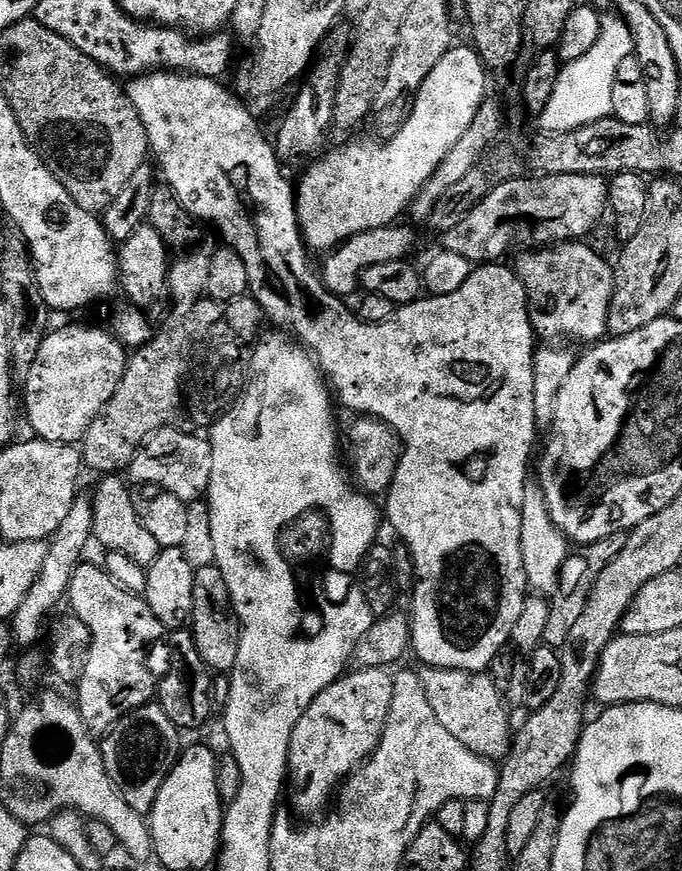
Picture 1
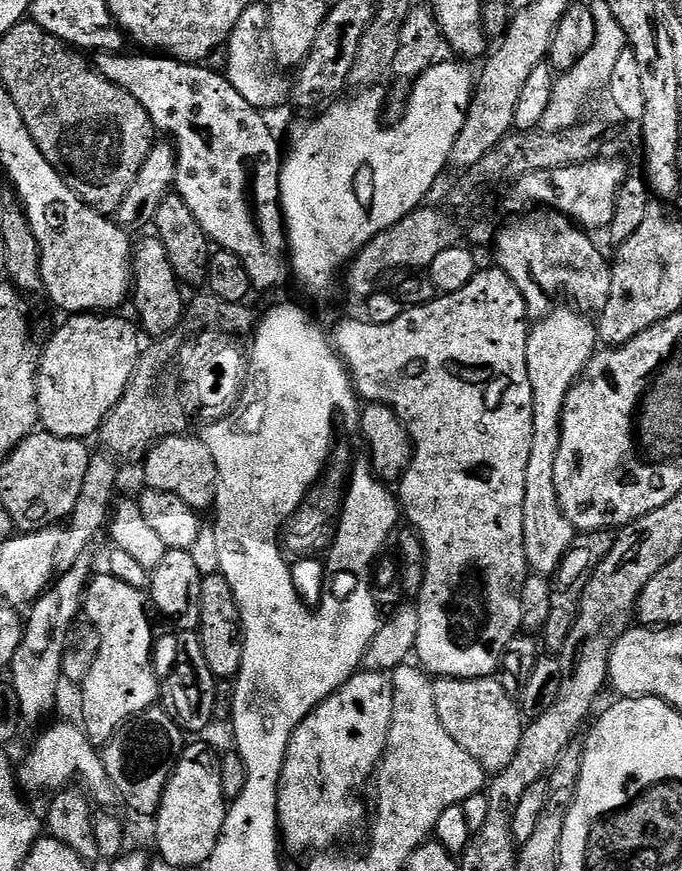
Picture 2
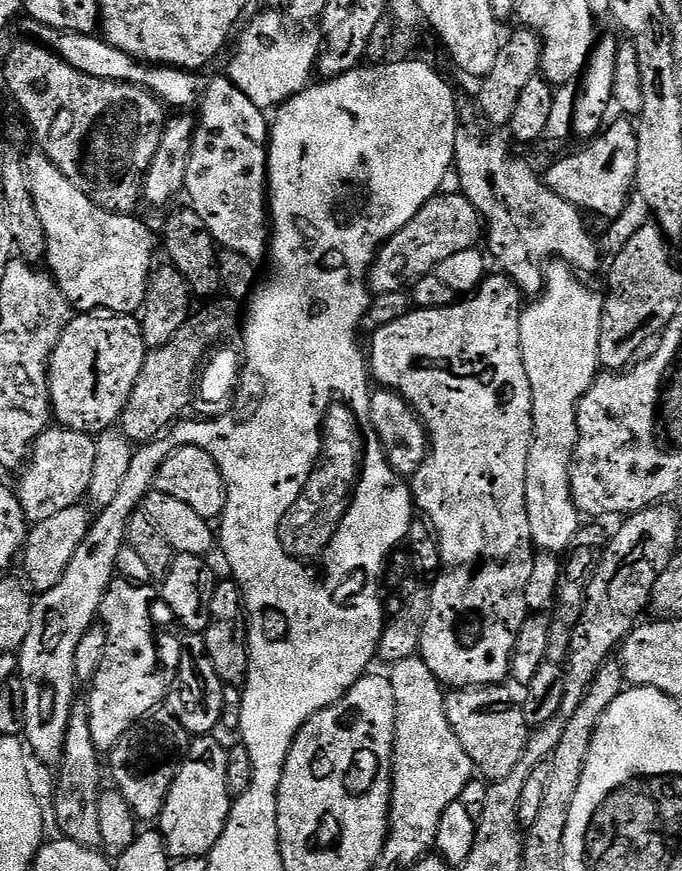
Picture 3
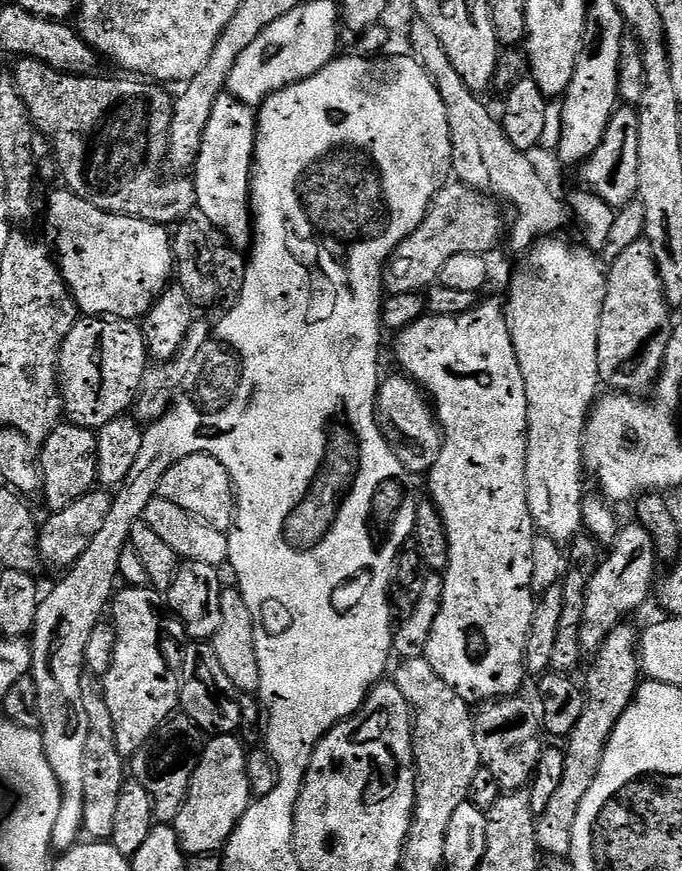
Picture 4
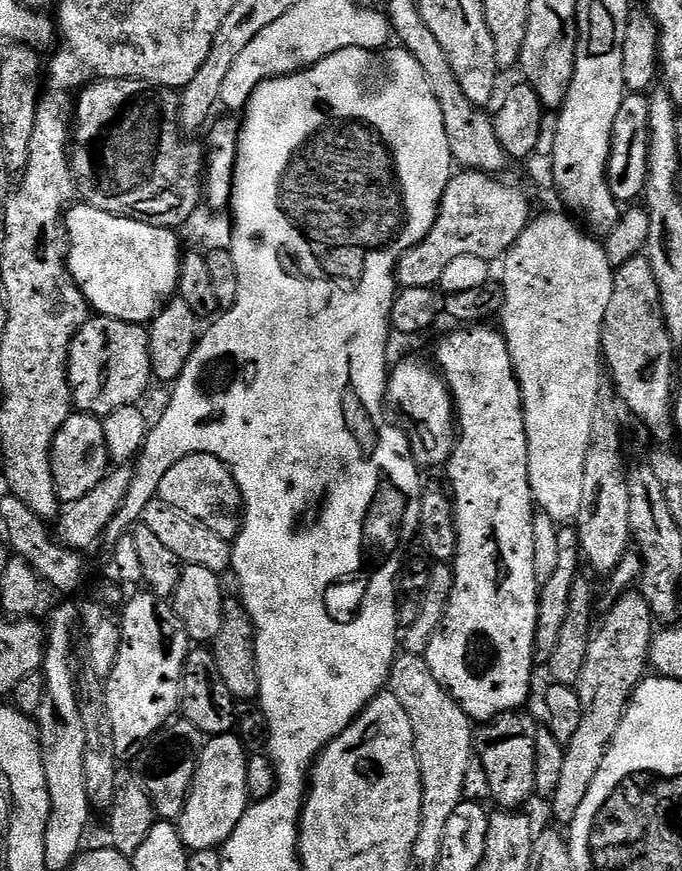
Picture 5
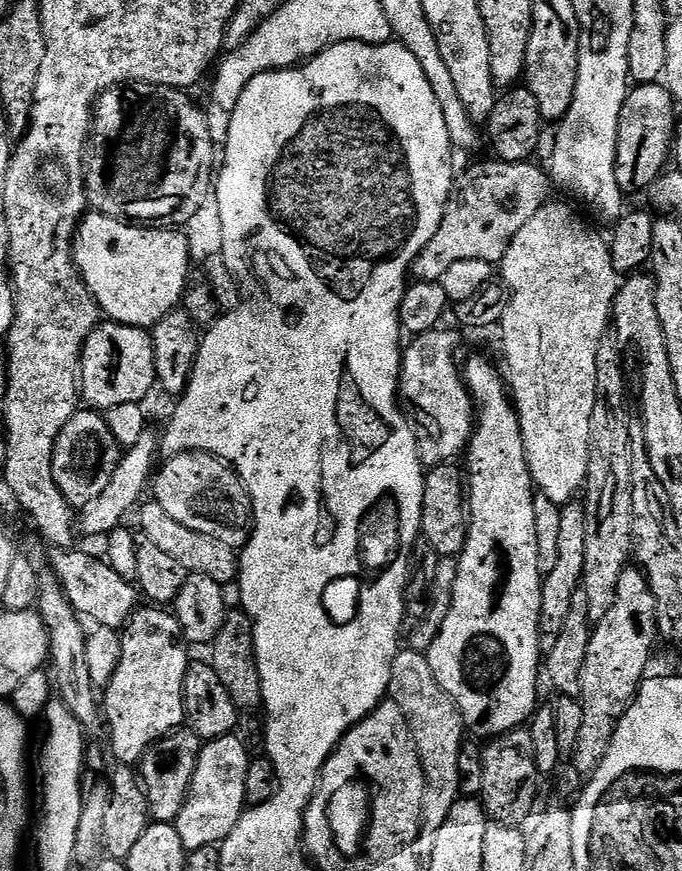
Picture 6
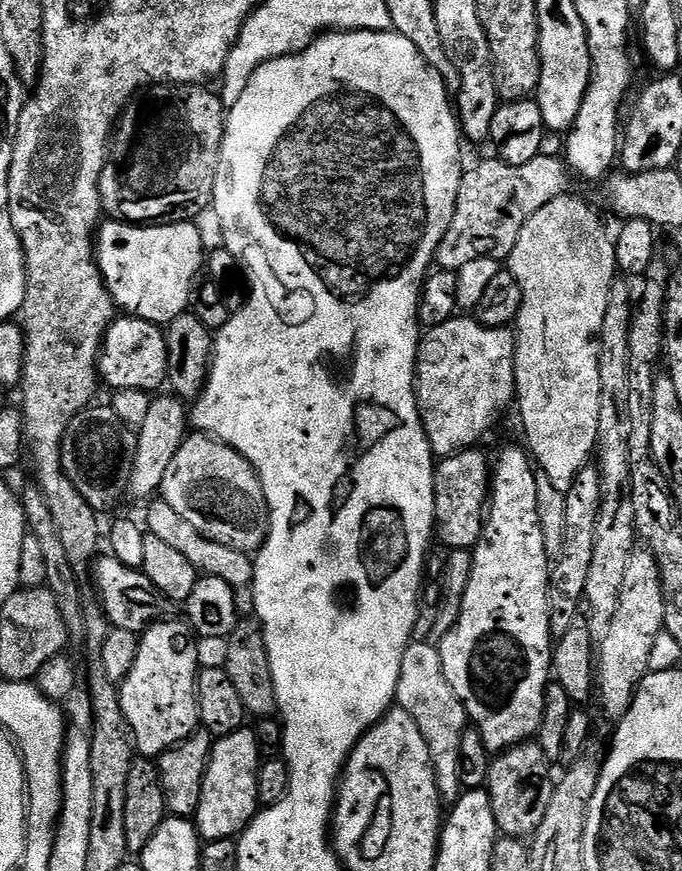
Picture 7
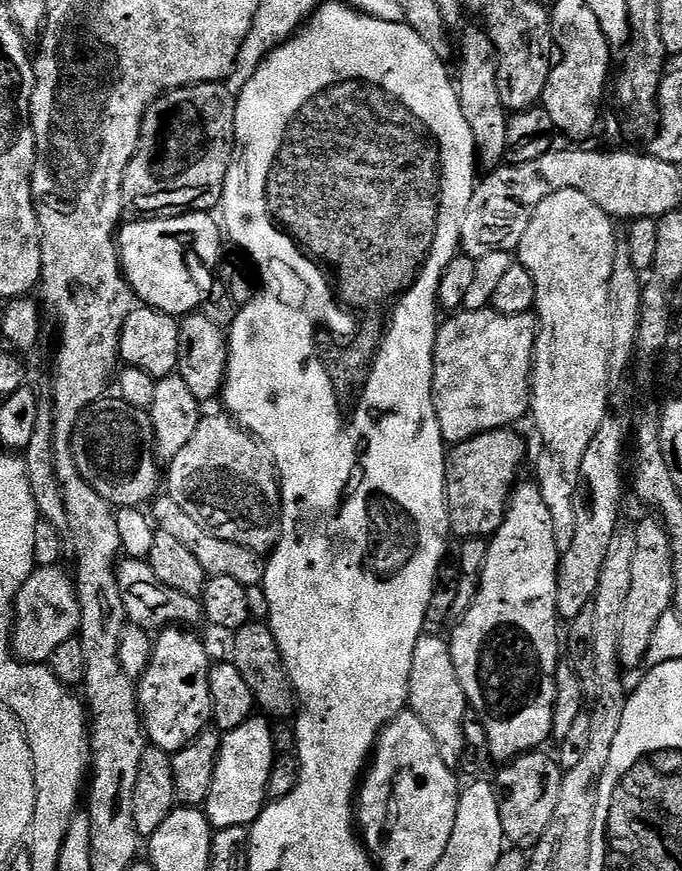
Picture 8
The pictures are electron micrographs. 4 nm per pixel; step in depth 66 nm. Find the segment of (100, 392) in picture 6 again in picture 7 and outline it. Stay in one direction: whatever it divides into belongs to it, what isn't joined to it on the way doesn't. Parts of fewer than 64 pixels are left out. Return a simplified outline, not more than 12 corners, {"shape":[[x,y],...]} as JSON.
{"shape":[[113,319],[98,376],[152,394],[168,378],[168,337],[149,320]]}

